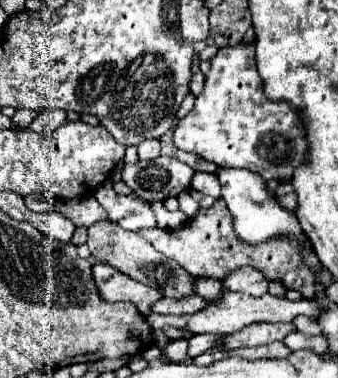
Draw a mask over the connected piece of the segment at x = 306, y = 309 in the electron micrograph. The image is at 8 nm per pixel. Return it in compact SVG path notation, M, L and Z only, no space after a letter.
M225 292L221 300L213 302L211 306L207 306L201 312L195 314L187 314L187 316L161 316L161 314L149 314L147 320L155 330L161 330L165 324L173 324L179 328L185 328L193 334L231 334L237 332L249 324L259 323L287 323L291 322L298 315L317 317L321 313L321 306L313 300L303 298L299 301L290 301L287 298L276 297L270 293L266 293L261 298L249 296L249 294L241 294L241 292Z

